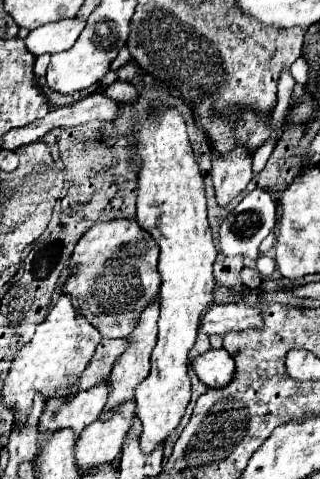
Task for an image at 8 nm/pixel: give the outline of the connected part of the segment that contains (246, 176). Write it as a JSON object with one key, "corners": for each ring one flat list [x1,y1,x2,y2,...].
{"corners":[[235,147,229,157,219,157,213,153,213,185,219,207,225,207,235,199,251,181,251,157,247,155,247,147]]}

